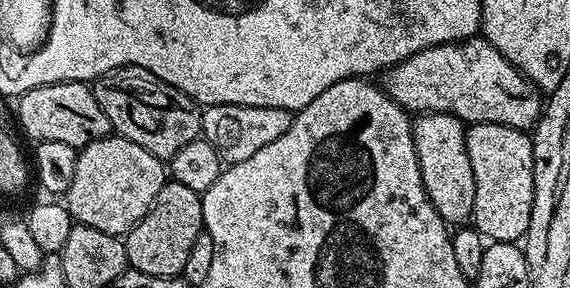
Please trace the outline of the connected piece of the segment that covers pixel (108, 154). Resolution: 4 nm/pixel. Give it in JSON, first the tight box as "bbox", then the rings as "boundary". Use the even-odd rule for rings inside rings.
{"bbox":[63,135,167,235],"boundary":[[[110,135],[100,137],[91,143],[80,146],[75,163],[75,177],[71,179],[69,192],[64,194],[63,201],[74,222],[87,227],[95,227],[95,231],[107,231],[124,235],[147,215],[155,195],[159,195],[159,187],[163,187],[167,180],[167,169],[162,158],[151,155],[139,143],[131,143],[125,137]]]}

